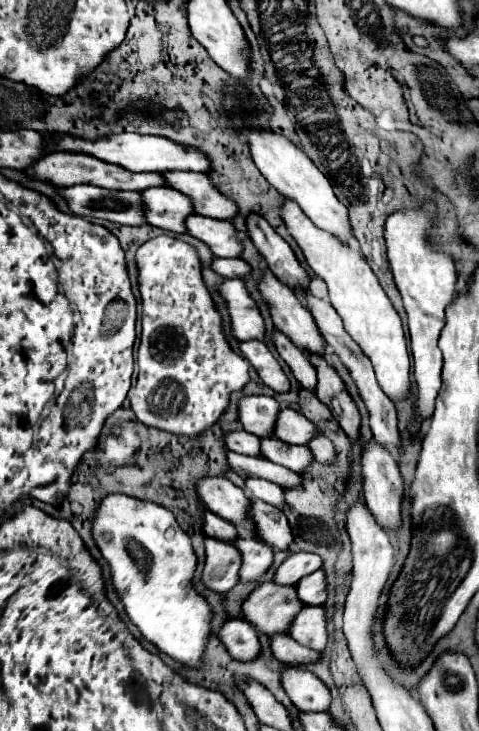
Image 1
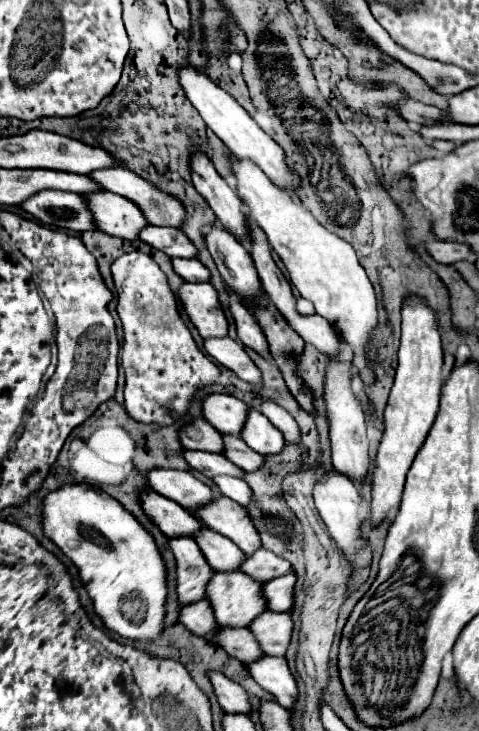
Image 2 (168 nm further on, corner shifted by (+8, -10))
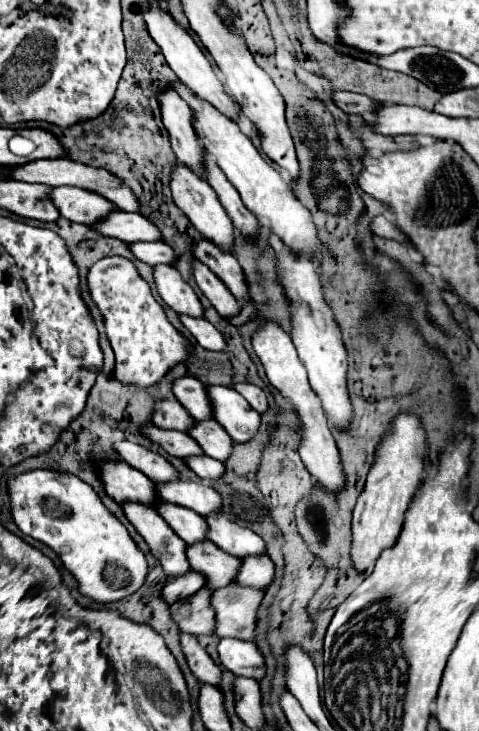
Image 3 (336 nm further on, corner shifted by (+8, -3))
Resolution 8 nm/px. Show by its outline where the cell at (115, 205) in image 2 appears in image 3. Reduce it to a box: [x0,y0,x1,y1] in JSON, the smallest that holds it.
[51,185,119,225]

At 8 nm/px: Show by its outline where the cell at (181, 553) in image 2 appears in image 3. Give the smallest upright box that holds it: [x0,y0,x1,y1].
[123,505,191,577]

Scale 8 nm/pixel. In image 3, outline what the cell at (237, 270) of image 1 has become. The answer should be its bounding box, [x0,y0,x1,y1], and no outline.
[131,241,175,265]

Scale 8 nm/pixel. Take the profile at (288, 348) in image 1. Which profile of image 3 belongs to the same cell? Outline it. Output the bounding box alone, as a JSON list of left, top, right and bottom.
[193,261,239,319]

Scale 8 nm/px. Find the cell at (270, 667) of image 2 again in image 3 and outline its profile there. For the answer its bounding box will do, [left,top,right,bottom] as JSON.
[219,639,267,681]

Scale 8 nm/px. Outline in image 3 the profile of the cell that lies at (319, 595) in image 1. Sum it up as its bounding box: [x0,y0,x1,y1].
[237,555,275,591]

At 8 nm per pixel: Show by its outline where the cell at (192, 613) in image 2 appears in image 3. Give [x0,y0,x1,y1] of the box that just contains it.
[163,571,205,605]

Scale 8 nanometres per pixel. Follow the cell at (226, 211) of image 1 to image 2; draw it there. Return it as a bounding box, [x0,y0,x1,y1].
[87,168,183,226]

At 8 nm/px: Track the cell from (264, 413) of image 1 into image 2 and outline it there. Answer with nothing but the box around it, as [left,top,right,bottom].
[203,394,247,434]

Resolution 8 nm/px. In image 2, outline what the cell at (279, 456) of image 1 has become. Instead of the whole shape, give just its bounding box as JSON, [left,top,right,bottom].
[221,434,265,472]

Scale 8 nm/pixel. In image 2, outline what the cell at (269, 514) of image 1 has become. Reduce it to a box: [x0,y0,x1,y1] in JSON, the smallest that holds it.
[193,496,261,554]

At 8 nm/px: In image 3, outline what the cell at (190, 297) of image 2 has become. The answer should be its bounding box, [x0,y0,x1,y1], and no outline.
[153,265,205,317]

